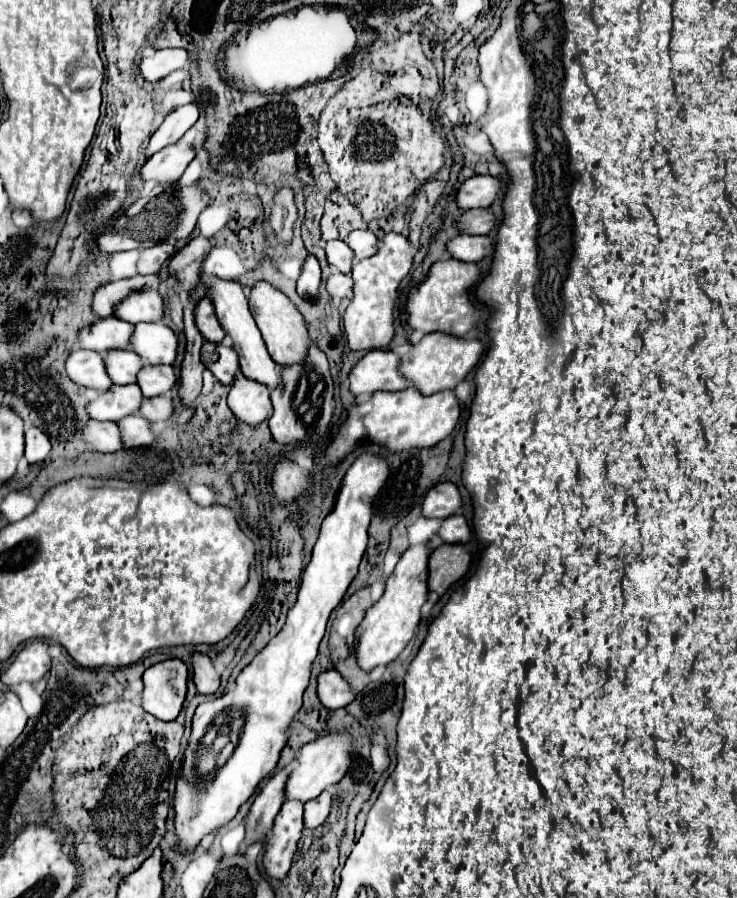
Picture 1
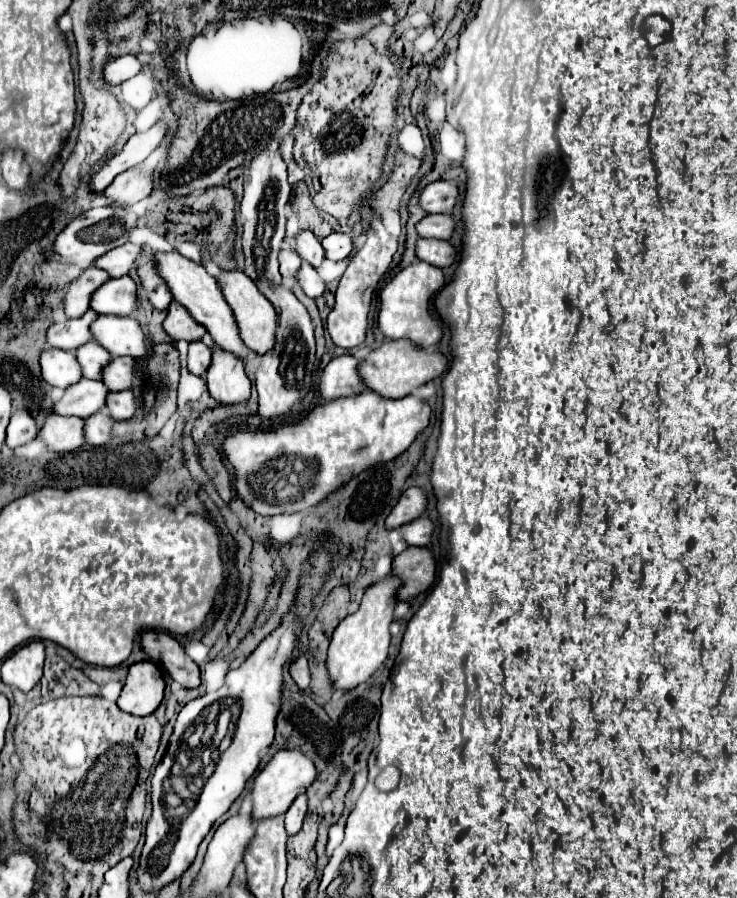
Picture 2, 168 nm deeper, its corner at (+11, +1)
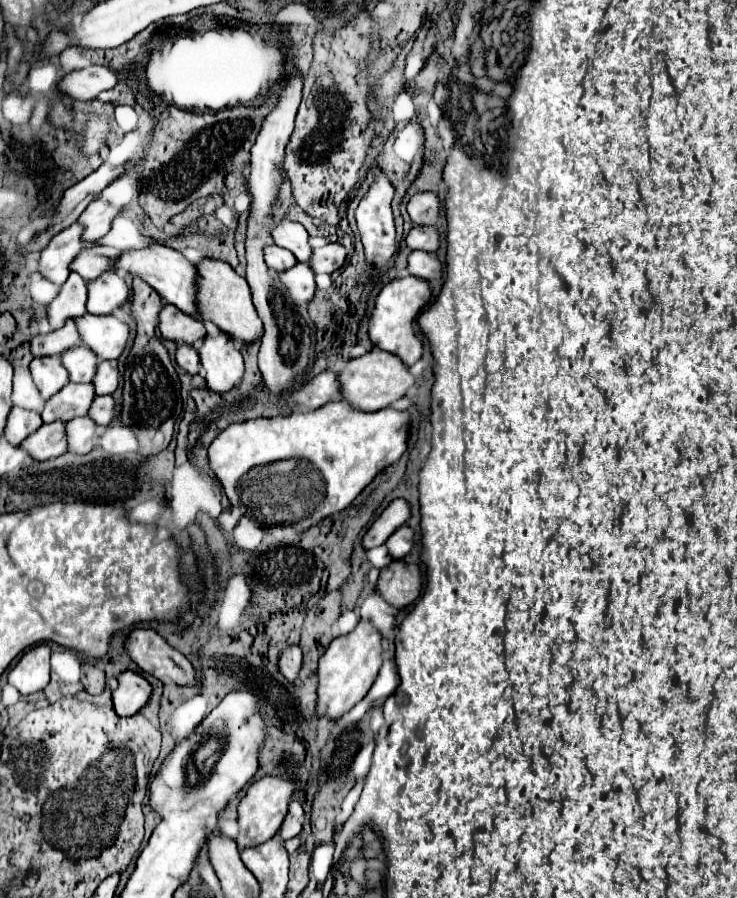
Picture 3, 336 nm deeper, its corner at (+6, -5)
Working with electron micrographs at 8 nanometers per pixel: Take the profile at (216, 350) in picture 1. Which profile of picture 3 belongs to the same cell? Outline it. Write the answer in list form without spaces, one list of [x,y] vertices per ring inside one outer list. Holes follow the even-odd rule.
[[[180,344],[176,348],[176,364],[180,368],[184,368],[188,374],[198,374],[198,368],[200,368],[200,358],[198,358],[198,352],[190,346],[190,344]]]

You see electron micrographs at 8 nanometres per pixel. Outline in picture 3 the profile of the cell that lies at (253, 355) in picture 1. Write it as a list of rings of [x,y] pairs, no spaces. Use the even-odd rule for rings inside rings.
[[[158,242],[140,248],[140,250],[126,250],[120,254],[120,258],[116,258],[116,266],[114,270],[122,270],[122,272],[130,272],[132,276],[142,278],[146,284],[150,284],[162,298],[166,298],[170,304],[174,304],[178,310],[182,310],[184,314],[190,314],[194,318],[200,318],[198,314],[198,306],[196,306],[196,266],[190,264],[178,250],[172,250],[168,246],[162,246]]]

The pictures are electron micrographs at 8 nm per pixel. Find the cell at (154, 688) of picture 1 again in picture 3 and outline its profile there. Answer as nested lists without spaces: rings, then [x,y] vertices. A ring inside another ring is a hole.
[[[126,670],[118,676],[118,688],[112,690],[112,704],[118,716],[136,714],[152,694],[152,686],[132,670]]]

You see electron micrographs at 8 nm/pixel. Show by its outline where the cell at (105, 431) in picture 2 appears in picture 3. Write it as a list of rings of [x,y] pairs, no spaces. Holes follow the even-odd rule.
[[[72,418],[66,422],[66,438],[68,438],[68,452],[74,454],[88,454],[94,448],[94,436],[98,432],[98,426],[88,418]]]

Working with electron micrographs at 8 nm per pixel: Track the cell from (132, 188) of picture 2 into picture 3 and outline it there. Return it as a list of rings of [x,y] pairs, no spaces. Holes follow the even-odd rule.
[[[90,202],[88,208],[80,214],[78,222],[84,226],[84,238],[86,242],[96,242],[100,240],[108,230],[110,230],[110,224],[112,224],[112,218],[120,214],[120,208],[114,208],[106,202]]]

